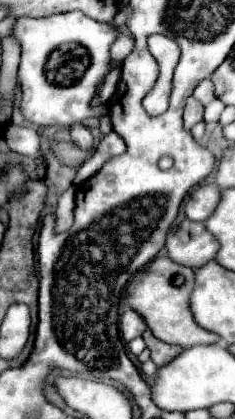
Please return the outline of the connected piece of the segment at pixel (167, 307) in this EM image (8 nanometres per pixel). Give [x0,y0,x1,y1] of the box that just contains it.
[125,255,219,347]

